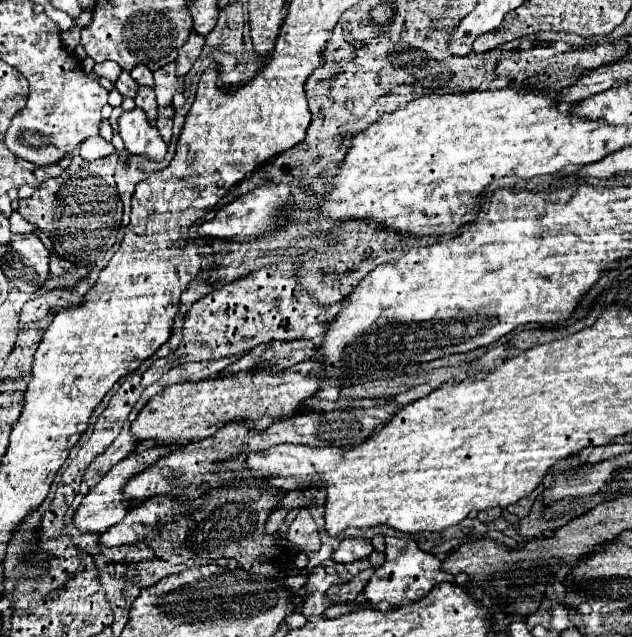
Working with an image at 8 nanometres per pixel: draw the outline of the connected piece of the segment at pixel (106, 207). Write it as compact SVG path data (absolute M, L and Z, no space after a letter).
M118 151L92 163L86 163L80 155L74 155L70 167L60 177L48 179L30 199L20 201L18 213L46 233L52 239L56 253L76 267L94 267L118 241L118 229L122 225L122 201L118 197L118 189L114 183L92 181L98 175L112 175L116 169L116 159Z

